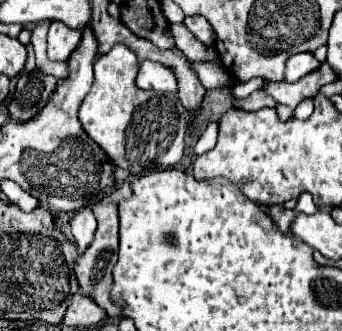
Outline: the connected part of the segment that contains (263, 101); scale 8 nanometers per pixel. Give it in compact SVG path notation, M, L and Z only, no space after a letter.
M253 91L245 99L233 97L233 107L241 109L241 111L255 111L255 109L261 109L261 107L275 107L275 105L277 105L277 101L273 101L273 97L269 97L265 91Z

